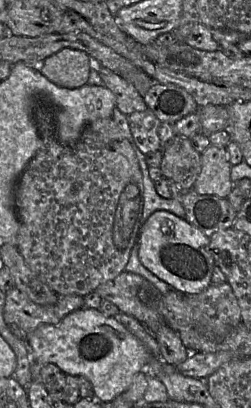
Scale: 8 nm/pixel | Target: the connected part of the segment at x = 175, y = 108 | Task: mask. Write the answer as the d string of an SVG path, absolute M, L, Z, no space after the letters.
M154 84L143 97L149 110L160 120L174 124L196 112L199 106L183 88L173 84Z

